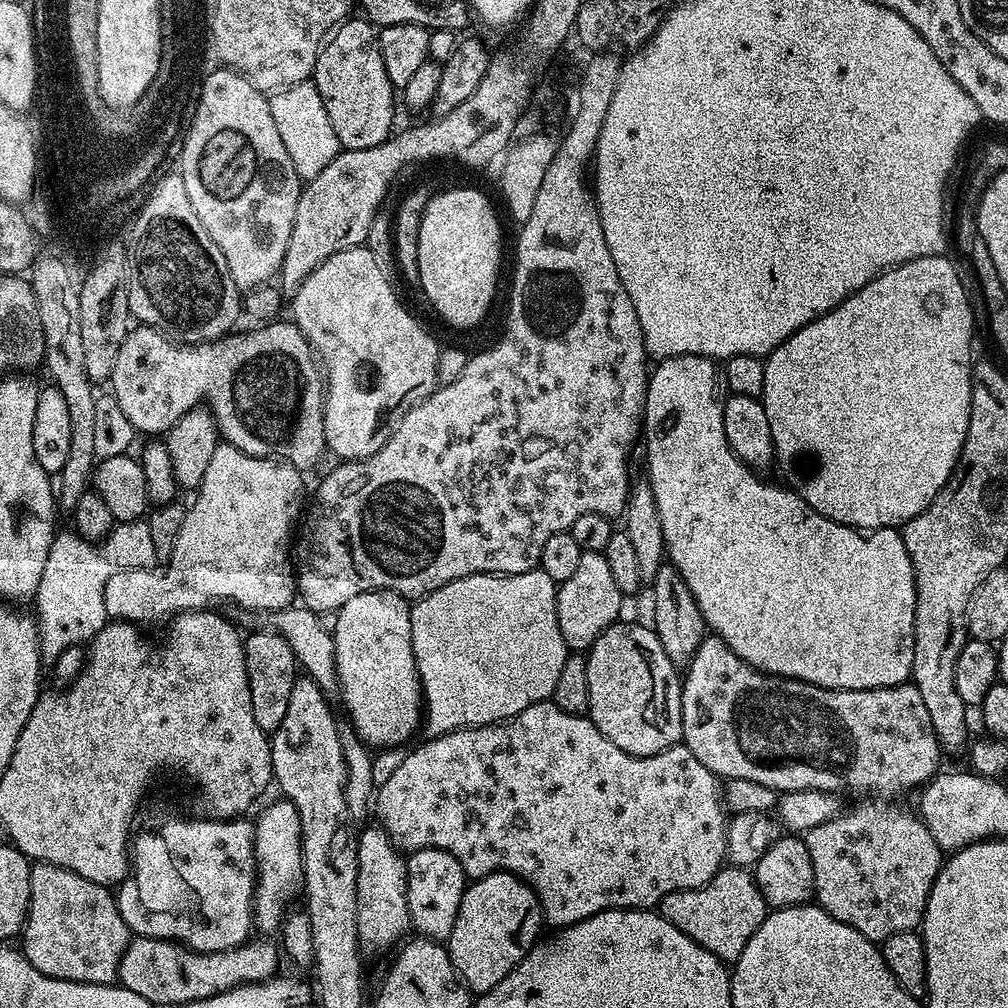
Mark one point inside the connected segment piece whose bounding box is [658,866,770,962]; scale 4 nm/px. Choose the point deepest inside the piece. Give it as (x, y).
(721, 915)

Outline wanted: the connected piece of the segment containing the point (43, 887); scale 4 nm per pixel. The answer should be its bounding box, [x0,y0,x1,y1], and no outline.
[24,864,130,984]

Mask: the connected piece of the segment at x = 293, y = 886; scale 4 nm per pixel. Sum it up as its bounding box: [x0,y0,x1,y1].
[253,798,303,933]

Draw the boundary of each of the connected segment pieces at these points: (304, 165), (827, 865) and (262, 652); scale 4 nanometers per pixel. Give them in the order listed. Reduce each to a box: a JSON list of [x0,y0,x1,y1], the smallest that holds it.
[[270,84,342,181],[803,800,946,942],[243,630,298,733]]

